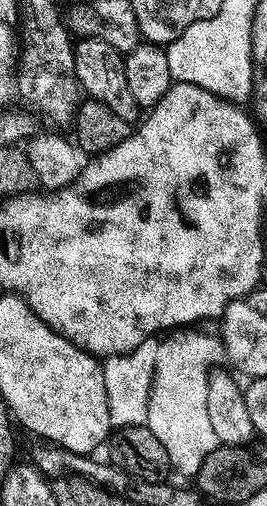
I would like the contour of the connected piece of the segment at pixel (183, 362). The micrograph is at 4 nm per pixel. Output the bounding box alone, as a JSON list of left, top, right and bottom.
[147,327,223,479]

